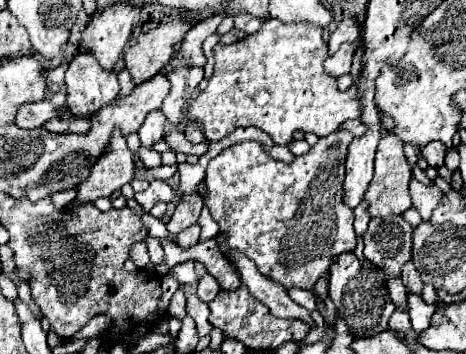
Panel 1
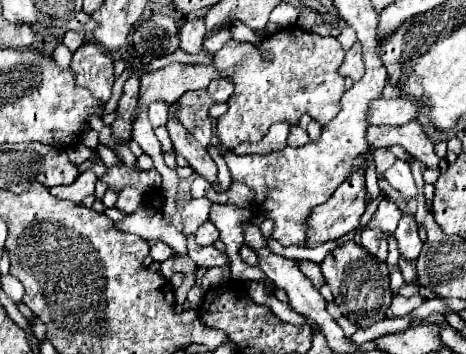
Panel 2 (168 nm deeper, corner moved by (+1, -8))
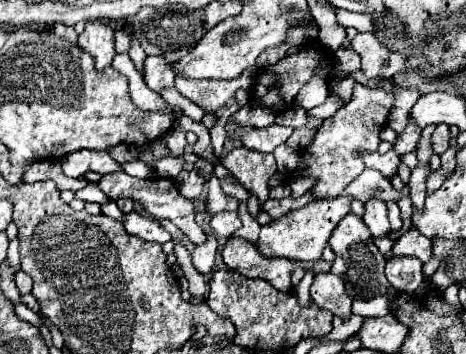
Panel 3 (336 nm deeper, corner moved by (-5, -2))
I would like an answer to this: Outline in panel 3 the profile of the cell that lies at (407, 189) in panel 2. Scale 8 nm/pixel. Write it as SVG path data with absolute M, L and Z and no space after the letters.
M390 150L390 152L384 154L384 156L380 156L378 152L374 152L374 154L366 154L364 162L366 162L368 168L374 168L374 170L382 172L386 178L398 174L398 166L402 164L400 156L398 156L394 150Z

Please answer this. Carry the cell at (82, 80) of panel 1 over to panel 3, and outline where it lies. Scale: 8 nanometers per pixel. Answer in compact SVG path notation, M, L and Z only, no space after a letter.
M86 24L86 30L78 36L78 46L94 58L94 66L104 70L112 64L114 52L114 28L108 24Z

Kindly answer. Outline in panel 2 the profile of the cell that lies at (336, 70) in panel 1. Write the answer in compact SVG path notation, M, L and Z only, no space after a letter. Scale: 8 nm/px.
M356 42L346 54L348 54L348 58L346 58L344 66L340 66L340 72L342 72L342 76L352 78L356 82L356 80L360 80L364 76L364 60L362 60L360 42Z

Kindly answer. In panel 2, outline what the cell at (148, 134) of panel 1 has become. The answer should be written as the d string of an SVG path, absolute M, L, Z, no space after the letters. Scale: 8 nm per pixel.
M154 100L150 104L150 122L154 128L164 126L168 122L168 108L170 108L170 104L164 100Z

